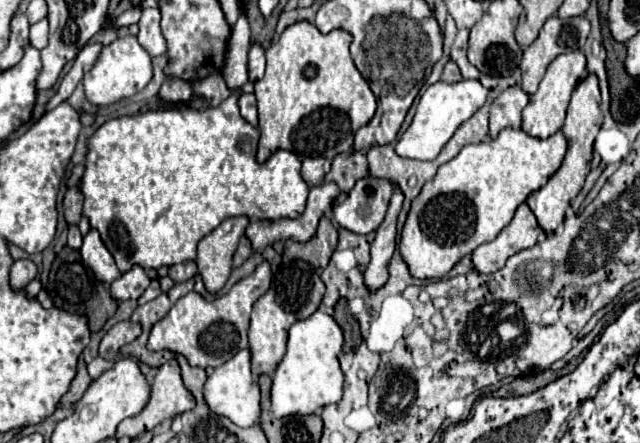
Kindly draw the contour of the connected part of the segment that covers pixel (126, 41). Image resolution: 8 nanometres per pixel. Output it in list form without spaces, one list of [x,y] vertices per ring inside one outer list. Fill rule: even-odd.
[[[123,36],[111,42],[109,46],[103,48],[97,64],[85,74],[83,86],[85,86],[85,98],[93,106],[111,106],[123,98],[129,98],[143,90],[147,82],[151,80],[153,70],[151,70],[151,56],[147,50],[137,42],[135,36]]]

